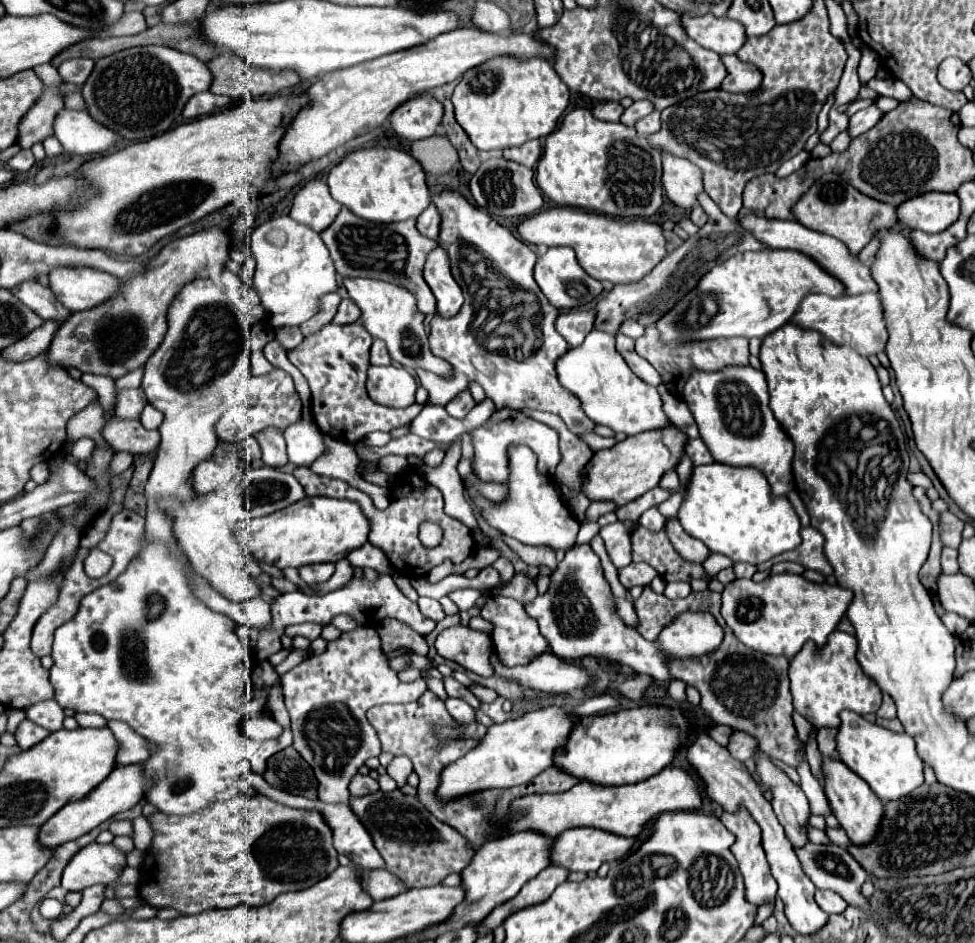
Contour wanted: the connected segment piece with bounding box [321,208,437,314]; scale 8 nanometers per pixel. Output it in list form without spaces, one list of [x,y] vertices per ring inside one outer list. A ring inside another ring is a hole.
[[[341,208],[335,222],[321,234],[321,238],[331,254],[331,260],[335,262],[335,270],[343,278],[347,276],[377,278],[377,280],[405,286],[415,294],[417,306],[423,314],[435,314],[435,296],[423,278],[423,266],[429,252],[437,244],[417,232],[415,220],[375,224],[353,216],[353,212],[349,212],[347,208]]]

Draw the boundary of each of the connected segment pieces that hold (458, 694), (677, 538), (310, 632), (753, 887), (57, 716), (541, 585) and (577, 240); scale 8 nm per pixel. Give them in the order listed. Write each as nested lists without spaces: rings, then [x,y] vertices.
[[[443,678],[443,684],[445,684],[445,690],[447,690],[447,694],[449,694],[451,698],[461,698],[461,700],[465,700],[473,710],[479,710],[479,700],[477,700],[463,684],[453,686],[453,678]]]
[[[673,518],[673,520],[667,520],[665,522],[667,526],[667,534],[669,534],[669,540],[671,544],[675,546],[675,550],[681,554],[681,558],[685,560],[691,560],[691,562],[705,562],[707,556],[709,556],[709,550],[705,548],[705,544],[701,544],[701,540],[685,534],[685,530],[681,528],[679,520]]]
[[[299,624],[299,626],[291,626],[291,628],[287,628],[287,634],[289,634],[289,636],[297,636],[297,634],[301,634],[301,636],[305,636],[305,638],[309,638],[309,640],[313,642],[315,638],[319,638],[319,634],[321,634],[321,626],[317,626],[317,624]]]
[[[723,812],[721,814],[721,822],[725,824],[725,828],[729,832],[735,834],[735,844],[731,846],[731,852],[733,856],[737,858],[739,862],[739,870],[743,874],[743,880],[745,880],[745,900],[749,904],[755,904],[757,908],[763,906],[763,904],[775,904],[775,894],[777,894],[777,882],[773,880],[771,872],[769,872],[769,864],[767,864],[767,858],[765,858],[765,852],[761,848],[761,830],[759,826],[753,822],[753,818],[749,818],[747,812],[737,812],[737,814],[727,814]]]
[[[45,700],[45,702],[37,702],[33,706],[29,706],[27,710],[27,718],[43,728],[47,728],[49,732],[61,730],[63,728],[63,708],[57,704],[57,700]]]
[[[539,566],[539,576],[537,576],[537,590],[539,595],[544,595],[549,589],[549,574],[551,570],[547,566]]]
[[[549,208],[541,210],[531,218],[525,218],[517,224],[517,232],[523,242],[535,244],[535,246],[545,246],[545,248],[555,248],[555,246],[569,246],[575,250],[577,260],[581,268],[595,280],[599,282],[613,282],[613,284],[629,284],[641,280],[657,262],[661,262],[667,254],[665,250],[665,238],[663,230],[659,224],[649,222],[649,220],[615,220],[605,214],[593,214],[585,210],[573,210],[573,208]]]

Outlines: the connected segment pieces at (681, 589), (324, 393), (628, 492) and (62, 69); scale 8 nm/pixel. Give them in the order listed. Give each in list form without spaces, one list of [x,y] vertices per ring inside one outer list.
[[[667,582],[663,594],[667,598],[685,598],[687,594],[691,594],[691,586],[687,582]]]
[[[331,322],[321,332],[307,336],[297,348],[289,350],[291,362],[303,372],[309,382],[311,414],[315,424],[325,436],[345,444],[357,444],[375,430],[391,432],[393,428],[405,426],[423,410],[423,404],[421,408],[385,408],[369,398],[365,382],[367,370],[371,366],[371,344],[371,334],[359,322],[349,326],[339,326]]]
[[[669,424],[669,428],[657,428],[657,432],[629,436],[609,450],[599,450],[591,458],[591,462],[585,466],[583,490],[589,500],[613,500],[619,506],[625,506],[627,502],[655,488],[665,472],[677,468],[681,456],[685,454],[685,444],[687,436],[673,424]]]
[[[89,58],[67,60],[59,66],[59,74],[61,74],[63,82],[71,82],[75,86],[83,86],[85,80],[89,78],[91,70],[93,70],[93,60],[89,60]]]

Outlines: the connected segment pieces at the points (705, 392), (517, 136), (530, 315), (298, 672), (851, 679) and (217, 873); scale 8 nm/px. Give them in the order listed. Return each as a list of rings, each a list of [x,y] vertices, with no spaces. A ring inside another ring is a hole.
[[[729,366],[719,372],[693,372],[685,384],[685,400],[695,416],[701,440],[711,450],[715,462],[727,466],[759,468],[773,496],[787,498],[793,482],[793,442],[775,420],[769,408],[769,390],[765,374],[751,366]]]
[[[493,58],[483,66],[469,70],[455,86],[451,100],[455,106],[455,120],[479,150],[505,150],[521,146],[533,138],[549,136],[557,128],[557,122],[569,104],[569,88],[547,60],[521,62],[515,58]]]
[[[443,190],[439,194],[433,194],[431,200],[437,206],[441,216],[437,244],[449,254],[451,272],[463,290],[465,304],[461,312],[453,318],[441,318],[435,314],[435,318],[431,320],[429,346],[437,358],[451,364],[453,374],[449,378],[443,378],[433,372],[425,372],[421,368],[417,370],[421,386],[429,392],[429,402],[445,406],[457,394],[469,390],[469,382],[477,382],[483,386],[483,390],[493,400],[497,410],[513,408],[519,412],[527,412],[527,410],[551,412],[561,416],[561,420],[567,424],[567,428],[573,434],[593,432],[595,422],[591,422],[585,416],[575,396],[571,396],[565,388],[561,388],[557,380],[555,362],[569,350],[569,344],[555,330],[555,320],[559,316],[559,310],[553,308],[549,300],[545,300],[545,294],[537,288],[537,282],[533,280],[533,266],[537,262],[535,252],[529,250],[527,244],[517,240],[507,228],[499,226],[487,212],[469,204],[459,192]]]
[[[363,626],[351,632],[343,632],[337,640],[327,644],[323,654],[307,656],[299,666],[291,668],[283,674],[283,692],[285,692],[285,706],[291,716],[291,730],[293,730],[293,748],[311,764],[317,780],[319,780],[319,800],[321,802],[347,802],[349,796],[349,782],[353,774],[369,760],[371,756],[379,756],[379,738],[373,726],[367,722],[365,712],[377,704],[407,704],[427,690],[425,680],[415,682],[401,682],[397,672],[393,672],[387,664],[387,656],[381,652],[381,640],[375,628]]]
[[[835,630],[823,650],[815,650],[805,644],[805,648],[793,658],[789,666],[790,692],[793,694],[795,710],[807,718],[815,728],[839,724],[839,714],[843,710],[853,710],[857,714],[877,712],[881,706],[879,686],[863,674],[857,658],[857,638]]]
[[[239,776],[239,780],[237,780],[237,782],[233,782],[233,784],[231,784],[231,786],[229,786],[229,788],[227,788],[227,790],[223,790],[223,792],[219,792],[219,794],[215,794],[215,801],[227,801],[227,802],[217,802],[217,804],[213,804],[213,806],[209,806],[209,808],[205,808],[205,810],[201,810],[201,812],[195,812],[195,814],[189,814],[189,816],[167,816],[167,814],[161,814],[161,812],[155,812],[155,814],[153,814],[153,816],[149,816],[149,822],[151,822],[151,826],[153,826],[153,832],[155,832],[155,836],[153,836],[153,846],[151,846],[151,848],[149,848],[149,852],[147,852],[147,856],[145,856],[145,862],[143,862],[143,866],[141,866],[141,882],[139,882],[139,896],[141,896],[141,898],[143,898],[143,900],[145,900],[145,902],[147,902],[147,904],[149,904],[149,906],[155,906],[155,908],[175,908],[175,910],[179,910],[179,912],[181,912],[181,914],[199,914],[199,912],[203,912],[203,910],[209,910],[209,908],[235,908],[235,906],[239,906],[239,904],[245,904],[245,906],[263,906],[263,904],[269,904],[269,902],[273,902],[273,900],[275,900],[275,898],[277,898],[277,896],[279,896],[279,894],[283,894],[283,892],[295,892],[295,890],[303,890],[303,888],[309,888],[309,886],[313,886],[313,884],[317,884],[317,882],[319,882],[319,880],[323,880],[323,878],[327,878],[327,876],[329,876],[329,874],[331,874],[331,872],[333,872],[333,870],[335,870],[335,868],[337,868],[337,866],[339,866],[339,862],[337,862],[337,850],[335,850],[335,848],[333,848],[333,832],[331,832],[331,828],[329,828],[329,826],[327,826],[327,824],[325,824],[325,818],[323,818],[323,816],[321,816],[321,812],[317,812],[317,810],[299,810],[299,808],[289,808],[289,806],[283,806],[283,804],[279,804],[279,802],[275,802],[275,800],[271,800],[271,798],[267,798],[267,796],[257,796],[257,798],[249,798],[249,796],[245,796],[245,794],[239,794],[239,793],[241,793],[241,790],[240,790],[240,789],[241,789],[241,788],[240,788],[240,787],[241,787],[241,786],[242,786],[242,784],[243,784],[243,783],[247,783],[247,782],[243,782],[243,780],[241,780],[241,776]]]

